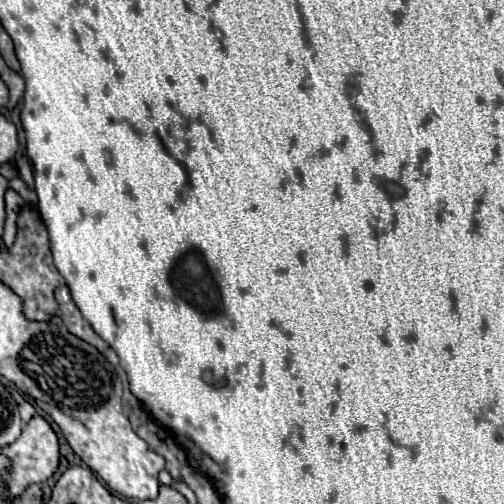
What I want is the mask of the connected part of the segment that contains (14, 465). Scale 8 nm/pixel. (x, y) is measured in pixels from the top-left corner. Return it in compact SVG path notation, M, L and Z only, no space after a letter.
M35 414L27 424L23 424L23 430L21 430L21 436L1 448L1 454L7 456L11 460L11 466L5 470L5 492L11 498L17 498L23 494L23 490L33 484L33 482L43 482L47 480L59 466L59 440L53 432L53 428L49 426L49 422L45 418L41 418L39 414Z

